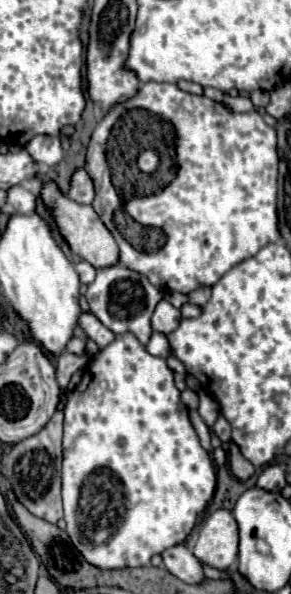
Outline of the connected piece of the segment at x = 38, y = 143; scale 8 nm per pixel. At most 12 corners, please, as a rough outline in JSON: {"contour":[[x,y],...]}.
{"contour":[[35,136],[25,148],[39,164],[63,160],[59,136]]}

